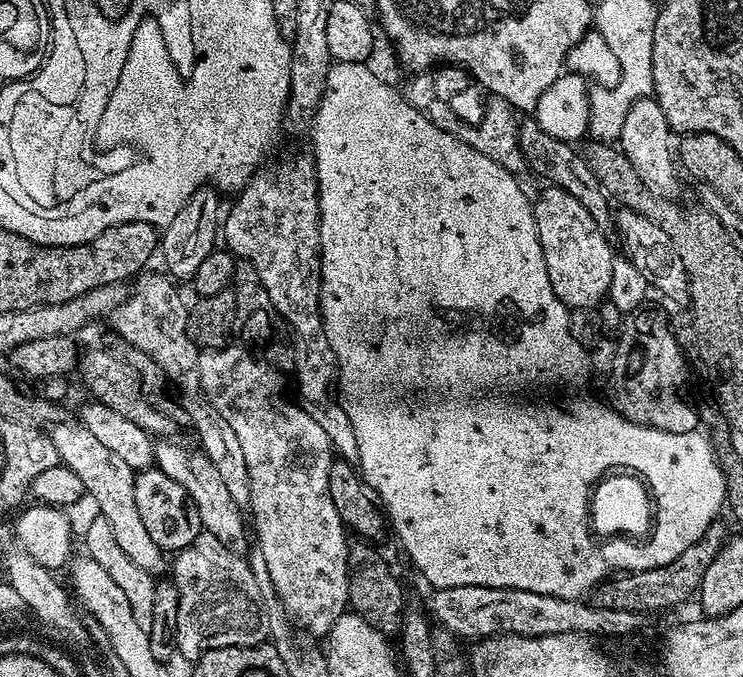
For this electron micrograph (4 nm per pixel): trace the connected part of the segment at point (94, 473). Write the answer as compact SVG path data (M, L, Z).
M61 422L51 429L51 451L57 456L59 463L65 464L78 478L82 478L85 493L96 499L100 507L99 515L108 521L108 529L111 530L120 552L126 554L126 558L134 561L139 568L148 570L153 566L152 560L162 556L162 549L146 534L142 520L138 518L137 508L134 506L134 482L136 477L134 470L126 466L118 458L118 454L110 454L90 430L86 430L79 423Z

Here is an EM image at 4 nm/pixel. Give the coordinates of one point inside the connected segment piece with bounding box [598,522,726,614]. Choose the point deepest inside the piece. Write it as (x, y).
(651, 590)

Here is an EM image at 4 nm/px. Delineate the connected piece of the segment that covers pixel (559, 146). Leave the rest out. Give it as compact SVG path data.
M528 118L525 120L528 121L525 124L523 121L519 125L519 129L520 152L524 155L527 167L533 168L544 179L544 182L558 188L564 188L574 198L578 198L578 202L582 202L582 206L586 206L586 210L594 218L594 222L598 222L598 230L602 230L604 237L609 242L615 241L618 233L613 205L610 203L608 193L598 182L598 178L594 178L594 170L590 170L590 166L584 161L583 155L571 143L560 141L558 138L546 134L546 131L536 124L535 119Z

